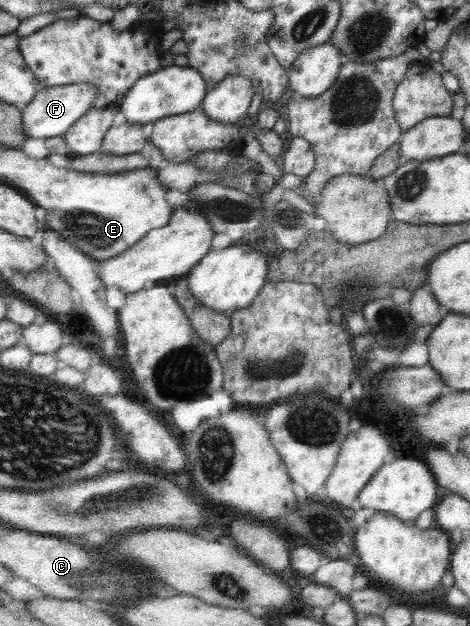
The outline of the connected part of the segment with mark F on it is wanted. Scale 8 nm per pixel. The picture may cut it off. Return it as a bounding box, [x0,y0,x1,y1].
[21,83,96,139]

